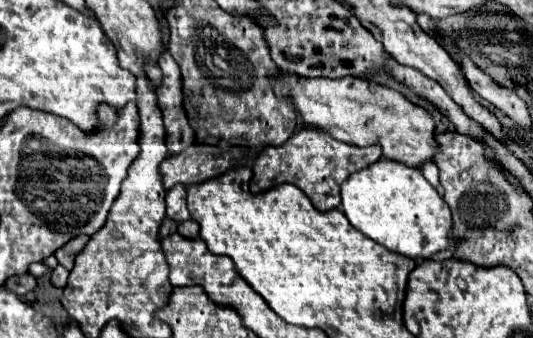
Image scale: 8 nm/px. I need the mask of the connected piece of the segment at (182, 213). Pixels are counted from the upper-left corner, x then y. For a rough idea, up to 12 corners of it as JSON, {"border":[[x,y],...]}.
{"border":[[174,186],[166,194],[166,216],[174,222],[190,218],[186,188]]}

